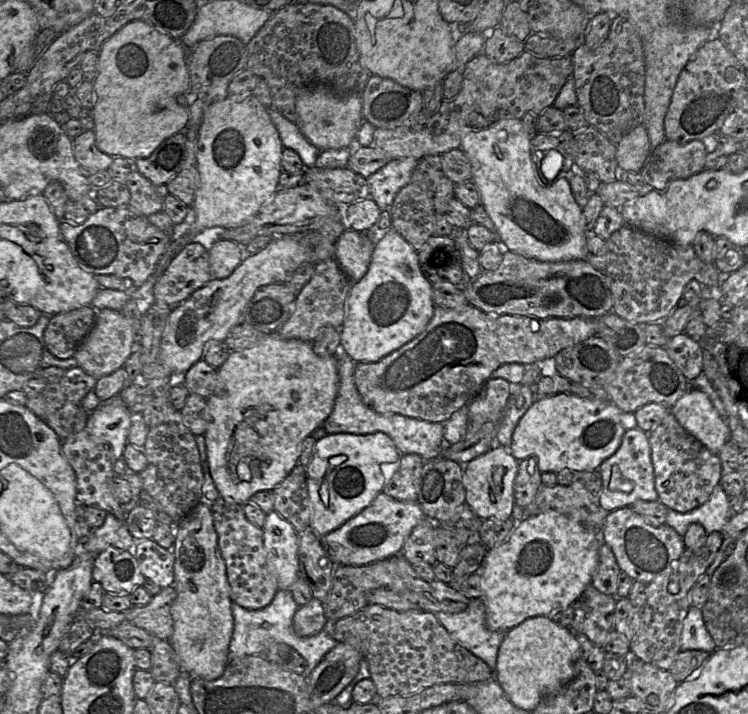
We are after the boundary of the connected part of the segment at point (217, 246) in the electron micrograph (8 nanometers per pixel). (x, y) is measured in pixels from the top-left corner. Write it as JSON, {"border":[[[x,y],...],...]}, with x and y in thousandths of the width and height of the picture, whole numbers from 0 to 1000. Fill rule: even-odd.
{"border":[[[294,335],[278,349],[278,361],[287,391],[306,388],[324,367],[324,346],[306,335]]]}

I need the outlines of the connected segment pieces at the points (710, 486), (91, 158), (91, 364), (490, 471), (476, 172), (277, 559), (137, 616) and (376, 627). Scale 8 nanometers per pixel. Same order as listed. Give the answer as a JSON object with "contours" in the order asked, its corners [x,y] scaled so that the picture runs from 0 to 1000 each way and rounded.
{"contours":[[[[897,578],[876,601],[864,606],[868,609],[880,700],[908,718],[922,717],[941,706],[967,665],[960,637],[920,606]]],[[[114,182],[98,193],[98,211],[100,223],[116,245],[146,237],[152,224],[130,207],[126,182]]],[[[140,431],[130,436],[127,454],[108,480],[98,501],[116,524],[132,531],[160,515],[179,492],[180,469],[175,452],[155,434]]],[[[666,625],[630,644],[620,654],[619,678],[623,706],[644,728],[678,728],[684,723],[687,709],[687,676],[694,646],[680,630]]],[[[690,165],[667,168],[652,179],[642,183],[627,185],[619,192],[615,207],[622,213],[628,225],[631,252],[640,266],[643,286],[647,289],[651,300],[656,305],[667,336],[670,336],[680,350],[693,354],[702,361],[717,363],[726,367],[782,364],[785,356],[785,335],[786,331],[793,326],[785,326],[782,322],[782,308],[778,297],[779,291],[777,291],[767,279],[759,251],[761,246],[746,246],[739,256],[730,259],[713,224],[710,193],[711,192],[702,183],[697,167]]],[[[368,714],[356,721],[352,738],[357,789],[370,812],[373,826],[388,826],[402,808],[400,748],[392,735]]],[[[233,822],[218,824],[198,846],[170,854],[168,870],[207,892],[227,898],[233,884],[229,852],[235,835]]],[[[492,846],[469,863],[437,867],[432,882],[452,901],[468,903],[484,916],[492,927],[505,978],[545,975],[584,958],[643,957],[659,951],[659,941],[650,929],[607,898],[578,857],[533,857],[509,847]]]]}

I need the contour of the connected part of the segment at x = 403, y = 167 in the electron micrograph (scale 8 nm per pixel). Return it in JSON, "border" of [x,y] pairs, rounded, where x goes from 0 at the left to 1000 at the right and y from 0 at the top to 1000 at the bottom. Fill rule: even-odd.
{"border":[[[552,220],[524,223],[513,234],[489,249],[495,277],[505,290],[520,294],[532,269],[549,255],[560,224]]]}

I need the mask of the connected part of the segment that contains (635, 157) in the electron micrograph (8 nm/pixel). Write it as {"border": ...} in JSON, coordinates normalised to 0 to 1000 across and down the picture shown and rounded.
{"border":[[[854,175],[824,202],[824,225],[829,241],[856,241],[869,214],[865,182],[861,175]]]}

